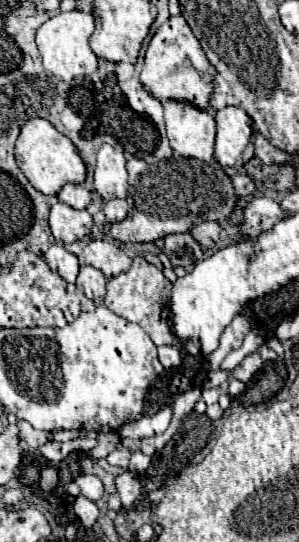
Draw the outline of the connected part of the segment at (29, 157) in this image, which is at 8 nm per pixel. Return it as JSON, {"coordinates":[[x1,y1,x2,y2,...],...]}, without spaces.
{"coordinates":[[32,118,22,126,16,140,16,164,28,182,42,194,58,194,64,184,82,184,86,180,86,166,76,146,44,118]]}

